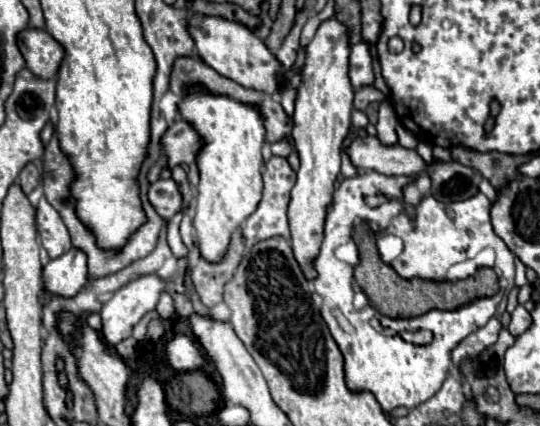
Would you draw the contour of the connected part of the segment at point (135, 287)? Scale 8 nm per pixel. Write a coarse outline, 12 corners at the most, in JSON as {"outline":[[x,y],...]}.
{"outline":[[139,277],[101,309],[101,337],[115,347],[155,309],[165,281]]}

